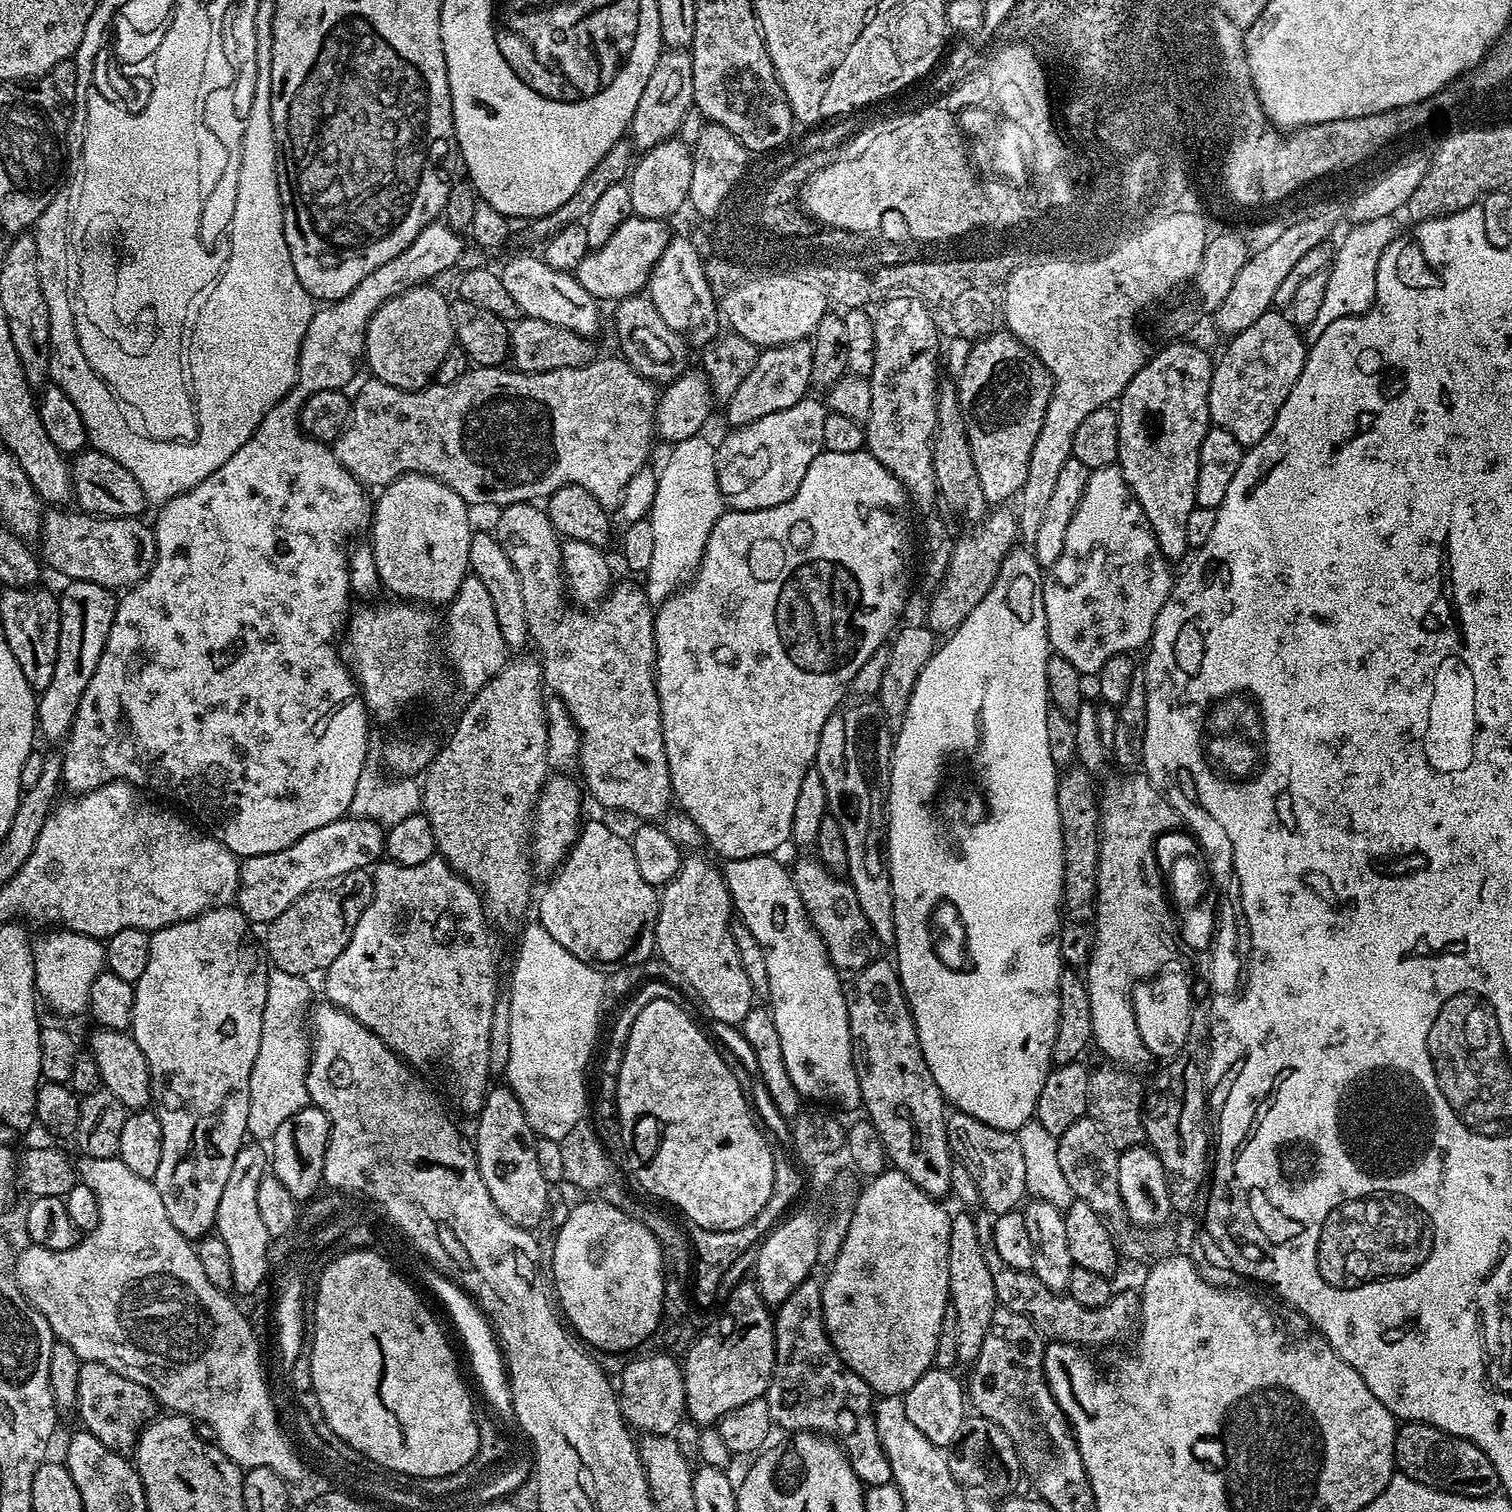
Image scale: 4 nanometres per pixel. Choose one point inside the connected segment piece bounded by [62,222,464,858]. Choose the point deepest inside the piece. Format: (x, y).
(221, 684)

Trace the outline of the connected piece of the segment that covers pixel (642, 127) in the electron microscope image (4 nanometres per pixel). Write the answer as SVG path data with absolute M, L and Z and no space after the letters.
M664 50L656 57L654 71L644 83L642 98L638 98L638 110L634 110L630 139L637 149L647 150L663 140L671 140L682 126L682 118L694 107L694 66L692 57L684 50Z

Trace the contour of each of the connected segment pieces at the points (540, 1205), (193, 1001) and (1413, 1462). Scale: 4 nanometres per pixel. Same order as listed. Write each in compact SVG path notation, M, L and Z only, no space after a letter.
M507 1086L489 1087L477 1120L480 1121L476 1124L474 1135L476 1161L482 1182L486 1182L490 1198L494 1198L494 1206L498 1206L498 1210L502 1210L504 1217L514 1222L514 1226L536 1230L544 1215L550 1212L550 1185L546 1178L542 1178L542 1169L538 1167L538 1137L512 1089Z
M235 906L211 908L189 920L165 928L157 928L150 935L150 962L146 962L146 974L142 974L142 978L138 978L134 985L136 997L130 1034L138 1042L148 1063L152 1079L154 1111L162 1126L162 1162L158 1162L158 1174L154 1183L158 1194L164 1196L166 1214L170 1214L170 1222L174 1222L176 1229L189 1238L206 1236L213 1231L218 1212L216 1203L222 1198L222 1190L226 1186L230 1166L234 1166L234 1154L238 1154L238 1150L244 1147L248 1136L250 1070L254 1066L254 1058L258 1058L258 1042L262 1042L262 1014L266 1010L266 986L270 971L265 953L259 947L256 949L252 945L248 931L250 931L248 920Z
M1404 1422L1397 1427L1394 1438L1396 1472L1409 1476L1432 1488L1443 1488L1457 1496L1495 1496L1500 1488L1494 1462L1474 1442L1461 1436L1451 1436L1432 1424Z

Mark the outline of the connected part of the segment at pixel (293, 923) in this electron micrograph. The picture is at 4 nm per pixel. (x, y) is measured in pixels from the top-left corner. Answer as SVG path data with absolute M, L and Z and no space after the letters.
M362 868L350 870L338 878L330 878L326 882L316 884L309 892L290 902L290 906L286 906L286 910L282 910L282 914L278 914L278 918L274 918L266 928L268 937L265 938L263 947L271 967L277 972L298 974L305 978L311 977L311 972L320 974L328 969L334 958L338 958L338 954L346 950L346 942L350 942L354 926L358 926L358 918L362 918L366 906L370 906L374 894L372 877L371 871Z

